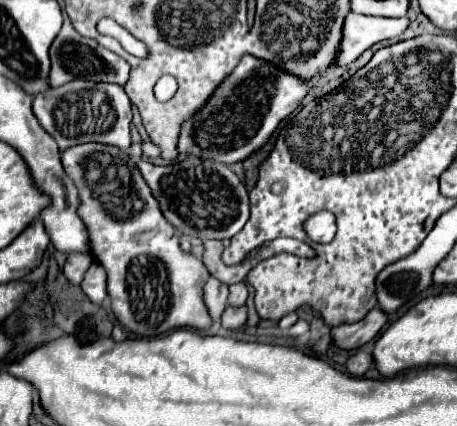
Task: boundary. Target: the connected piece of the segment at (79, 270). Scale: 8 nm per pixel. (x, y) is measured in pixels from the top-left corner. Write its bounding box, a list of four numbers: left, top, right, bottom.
[63,253,93,285]

